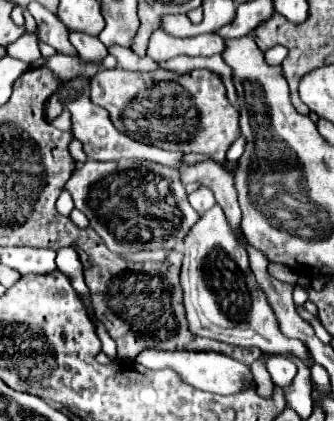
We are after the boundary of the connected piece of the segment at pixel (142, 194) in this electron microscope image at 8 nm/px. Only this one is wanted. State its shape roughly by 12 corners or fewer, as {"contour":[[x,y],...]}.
{"contour":[[86,160],[64,190],[122,256],[176,248],[200,216],[180,172]]}

